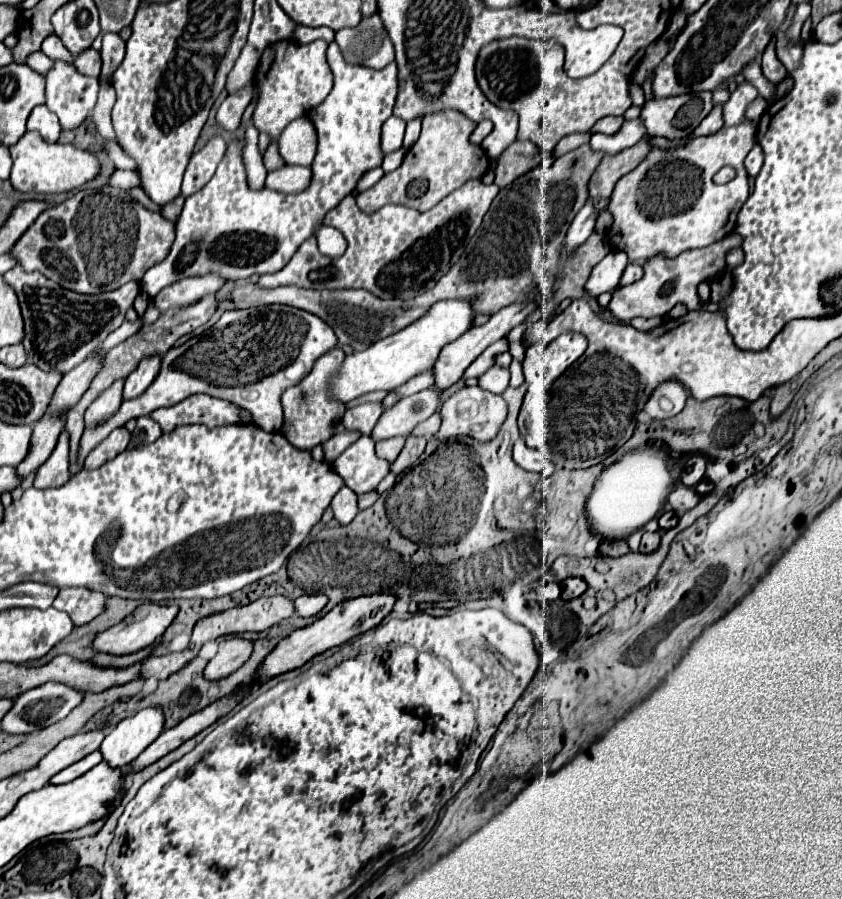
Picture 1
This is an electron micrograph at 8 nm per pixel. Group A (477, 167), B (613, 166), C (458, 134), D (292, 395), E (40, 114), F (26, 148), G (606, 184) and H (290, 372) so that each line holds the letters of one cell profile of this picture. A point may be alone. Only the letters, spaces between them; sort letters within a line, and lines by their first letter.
A C
B G
D
E
F
H

